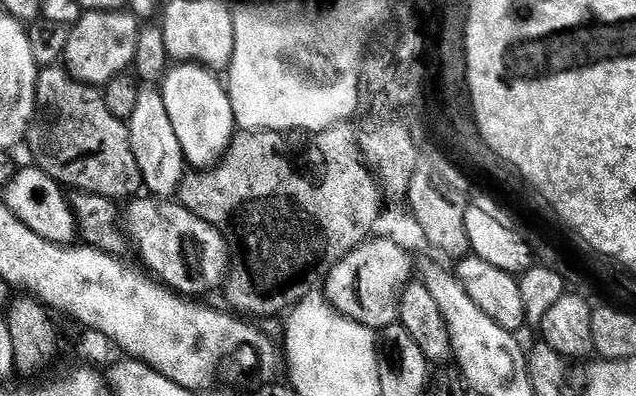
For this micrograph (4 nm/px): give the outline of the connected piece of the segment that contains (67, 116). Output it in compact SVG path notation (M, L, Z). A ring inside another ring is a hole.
M62 67L42 68L38 79L37 100L40 108L49 116L49 122L45 130L37 137L35 157L95 157L95 177L89 177L87 193L95 196L103 196L112 199L125 197L129 199L138 188L142 188L142 178L139 163L136 162L135 151L131 147L131 135L129 126L124 120L113 114L113 109L101 98L102 90L83 81L77 80L76 76L68 68Z

